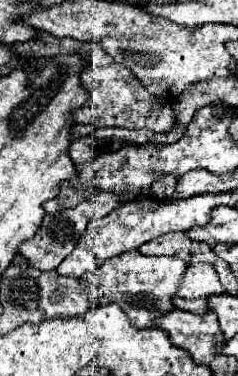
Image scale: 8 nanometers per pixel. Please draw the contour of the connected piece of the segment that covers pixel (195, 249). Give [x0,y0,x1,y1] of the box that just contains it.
[138,231,218,265]

